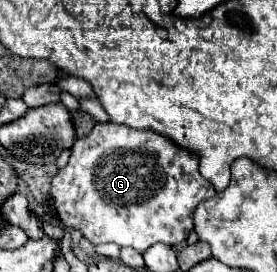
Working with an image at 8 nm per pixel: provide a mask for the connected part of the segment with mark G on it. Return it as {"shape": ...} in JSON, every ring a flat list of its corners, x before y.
{"shape":[[98,123,86,137,76,139,68,165,52,179,50,195,64,227,82,231,82,235,94,245,116,243,140,251,154,243,166,243,170,247,184,243,188,233,194,229,194,209,206,197,214,197,216,191,198,173,198,159,160,133,128,129,118,123]]}

